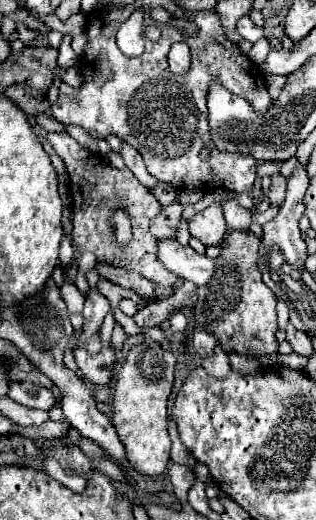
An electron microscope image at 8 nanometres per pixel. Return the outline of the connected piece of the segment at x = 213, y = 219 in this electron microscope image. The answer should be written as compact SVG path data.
M211 205L211 207L195 213L193 219L189 221L189 231L203 245L207 245L207 247L217 245L227 233L227 223L225 223L221 205Z

